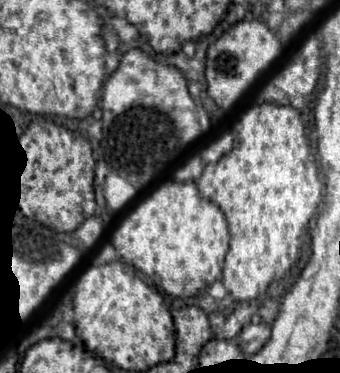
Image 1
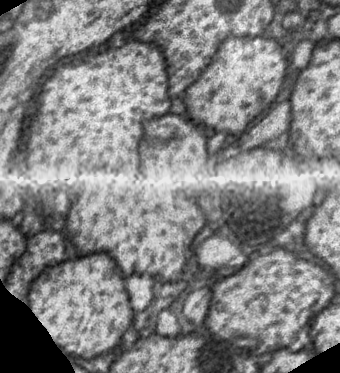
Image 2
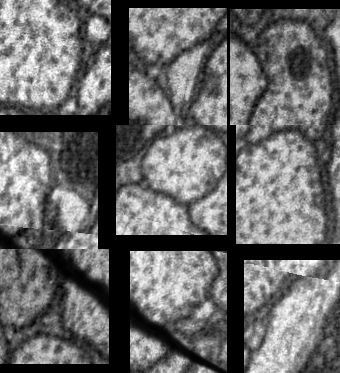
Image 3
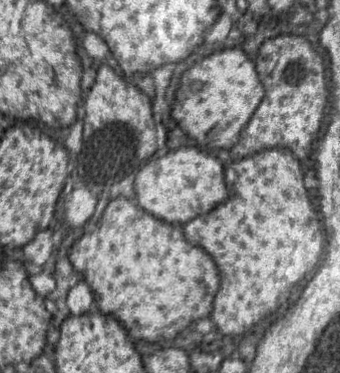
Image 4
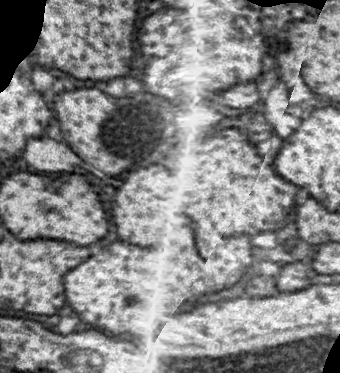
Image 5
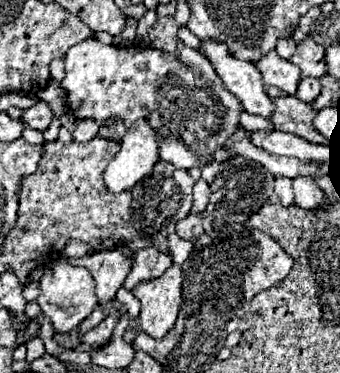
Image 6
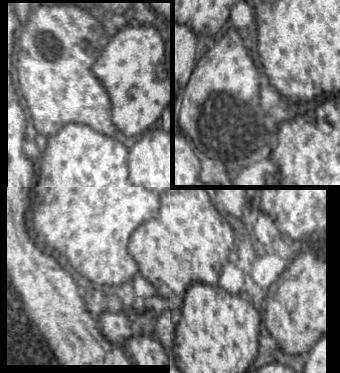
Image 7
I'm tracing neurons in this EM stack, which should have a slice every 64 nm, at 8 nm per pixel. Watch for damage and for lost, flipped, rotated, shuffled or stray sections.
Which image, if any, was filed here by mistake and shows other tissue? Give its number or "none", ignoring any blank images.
6

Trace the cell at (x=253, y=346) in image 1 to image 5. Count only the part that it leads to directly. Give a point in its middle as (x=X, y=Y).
(x=295, y=276)

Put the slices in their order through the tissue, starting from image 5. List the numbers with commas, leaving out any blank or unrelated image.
5, 7, 3, 2, 4, 1

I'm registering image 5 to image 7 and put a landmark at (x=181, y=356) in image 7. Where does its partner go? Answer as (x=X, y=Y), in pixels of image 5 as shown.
(x=339, y=205)

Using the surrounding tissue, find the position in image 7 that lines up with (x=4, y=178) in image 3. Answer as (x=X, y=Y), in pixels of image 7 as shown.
(x=325, y=149)

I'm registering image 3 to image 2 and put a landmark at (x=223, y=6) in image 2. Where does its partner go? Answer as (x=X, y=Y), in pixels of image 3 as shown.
(x=299, y=75)

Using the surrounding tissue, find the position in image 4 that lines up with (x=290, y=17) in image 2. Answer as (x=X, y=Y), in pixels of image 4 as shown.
(x=254, y=24)

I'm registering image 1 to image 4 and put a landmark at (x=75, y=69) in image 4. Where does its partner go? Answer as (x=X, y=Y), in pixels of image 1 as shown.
(x=96, y=55)

